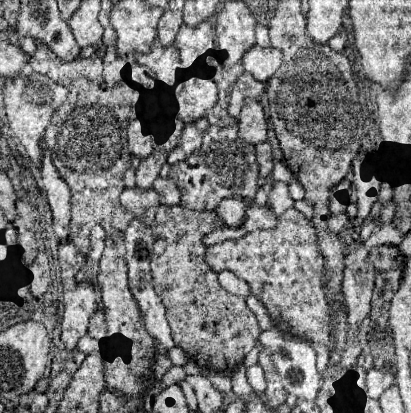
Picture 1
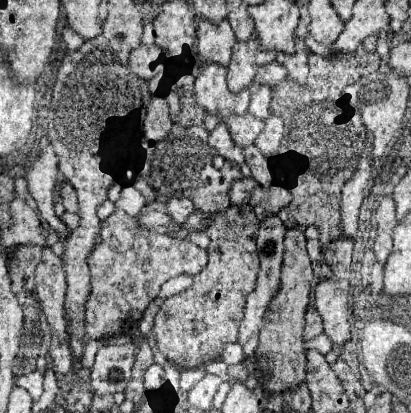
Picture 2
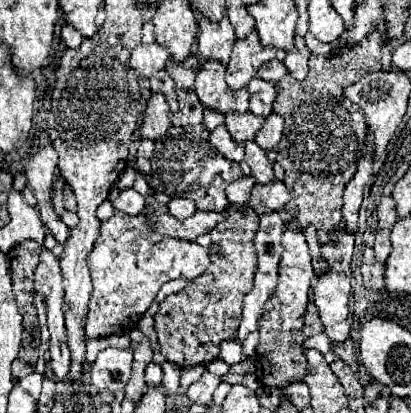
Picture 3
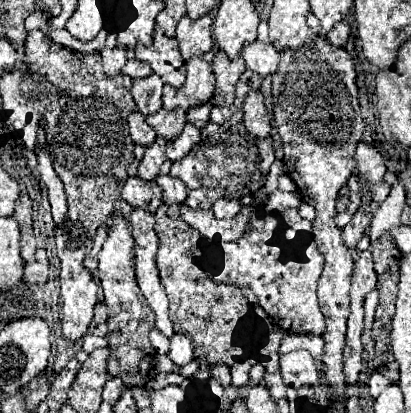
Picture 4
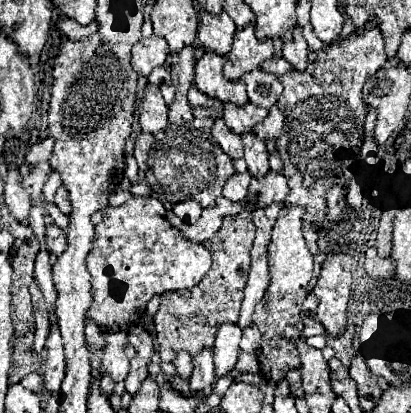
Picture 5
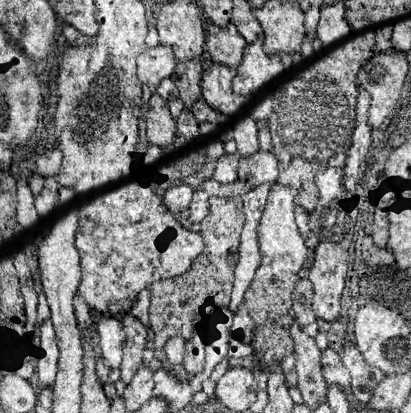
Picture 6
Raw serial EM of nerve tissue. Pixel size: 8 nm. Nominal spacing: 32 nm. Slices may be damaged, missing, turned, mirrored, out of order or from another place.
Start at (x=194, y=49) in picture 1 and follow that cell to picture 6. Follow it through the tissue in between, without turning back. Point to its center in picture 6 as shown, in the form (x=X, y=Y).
(x=223, y=46)

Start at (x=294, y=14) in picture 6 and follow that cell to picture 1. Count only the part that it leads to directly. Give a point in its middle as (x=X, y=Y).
(x=136, y=24)

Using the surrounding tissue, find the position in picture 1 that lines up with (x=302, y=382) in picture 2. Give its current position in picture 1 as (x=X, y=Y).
(x=108, y=382)

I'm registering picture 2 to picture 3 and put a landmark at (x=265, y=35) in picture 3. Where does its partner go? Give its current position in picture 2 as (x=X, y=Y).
(x=265, y=35)

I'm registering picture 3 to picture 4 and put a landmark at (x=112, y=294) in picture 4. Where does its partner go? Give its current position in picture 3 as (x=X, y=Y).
(x=298, y=294)

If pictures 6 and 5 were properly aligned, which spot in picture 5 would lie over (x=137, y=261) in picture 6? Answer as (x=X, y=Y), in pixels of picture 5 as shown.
(x=144, y=274)

